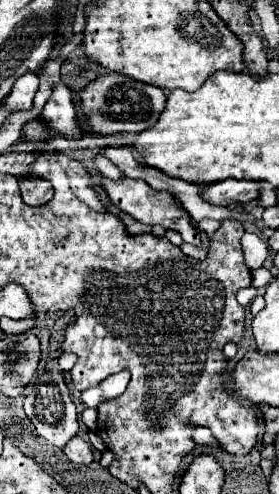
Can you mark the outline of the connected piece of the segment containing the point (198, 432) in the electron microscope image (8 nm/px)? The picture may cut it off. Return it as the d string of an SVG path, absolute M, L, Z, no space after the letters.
M195 427L195 429L193 429L193 437L195 437L195 443L199 443L199 445L219 449L219 441L217 441L215 435L213 435L209 429L205 429L205 427Z

